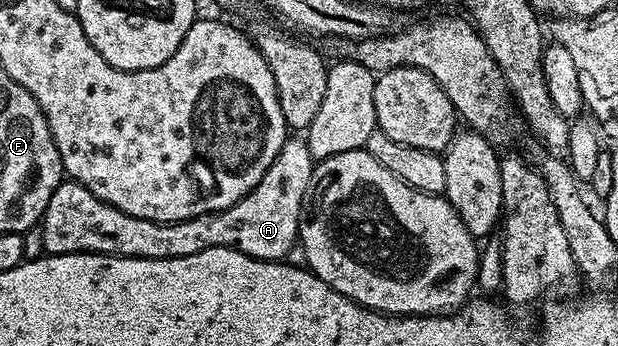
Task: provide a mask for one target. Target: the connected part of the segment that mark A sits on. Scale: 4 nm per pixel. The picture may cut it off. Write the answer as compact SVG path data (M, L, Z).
M286 138L277 159L255 189L235 205L210 215L185 219L181 223L156 223L131 217L95 197L83 185L63 181L51 193L45 216L39 226L43 233L44 254L47 255L129 255L132 259L174 259L191 253L203 253L212 247L230 247L253 259L281 261L299 239L301 204L309 188L315 160L304 138Z

